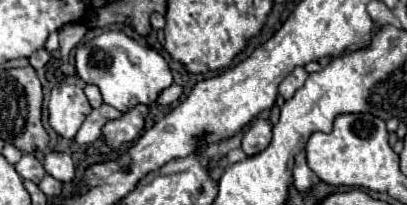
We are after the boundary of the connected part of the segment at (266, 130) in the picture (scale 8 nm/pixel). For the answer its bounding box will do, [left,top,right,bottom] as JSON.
[242,118,272,156]

